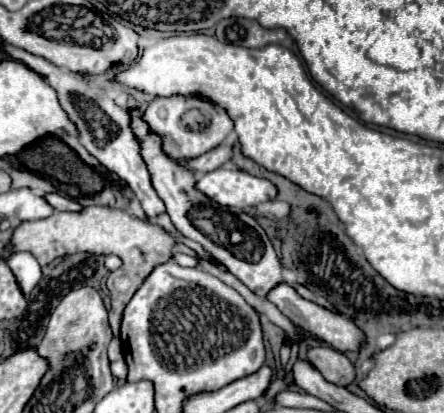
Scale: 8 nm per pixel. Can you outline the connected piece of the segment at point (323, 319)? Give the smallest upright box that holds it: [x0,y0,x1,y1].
[266,282,364,352]

